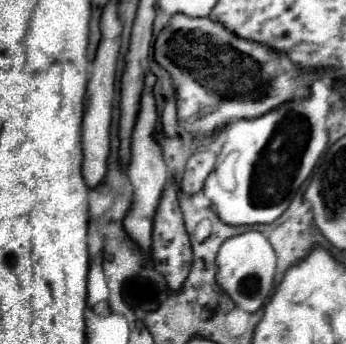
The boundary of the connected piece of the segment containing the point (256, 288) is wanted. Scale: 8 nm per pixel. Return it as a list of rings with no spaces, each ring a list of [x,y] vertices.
[[[251,229],[239,235],[229,237],[219,253],[217,253],[217,283],[219,287],[233,299],[233,303],[243,309],[243,311],[257,311],[265,299],[269,297],[273,289],[273,279],[275,279],[275,251],[269,243],[269,239]]]

